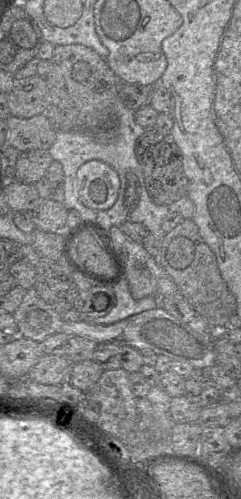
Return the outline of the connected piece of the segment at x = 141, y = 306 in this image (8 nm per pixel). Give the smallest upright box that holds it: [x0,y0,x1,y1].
[88,279,158,325]

